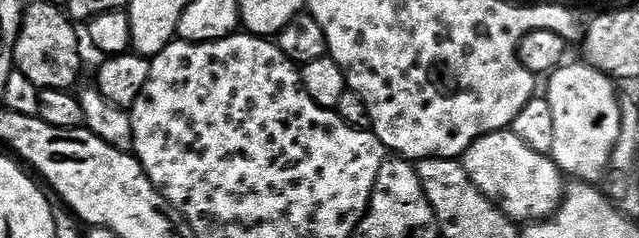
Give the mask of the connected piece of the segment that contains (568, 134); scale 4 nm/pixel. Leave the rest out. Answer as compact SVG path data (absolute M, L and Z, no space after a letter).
M589 63L570 64L563 64L549 74L547 81L550 82L544 90L546 101L552 107L552 120L556 123L556 139L552 142L549 156L554 158L558 170L567 178L578 183L598 183L611 168L610 160L614 157L614 149L619 148L622 119L620 97L614 94L615 82L599 69L593 69Z

